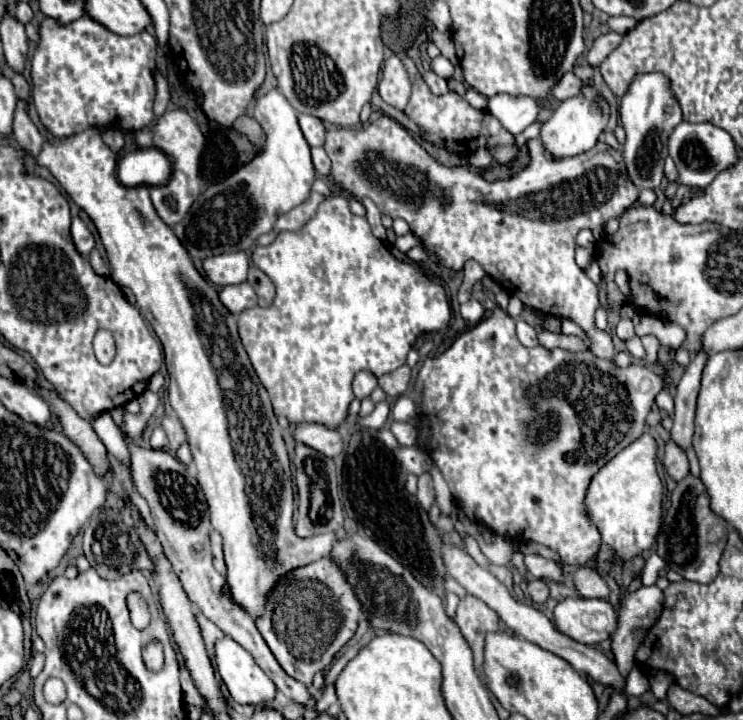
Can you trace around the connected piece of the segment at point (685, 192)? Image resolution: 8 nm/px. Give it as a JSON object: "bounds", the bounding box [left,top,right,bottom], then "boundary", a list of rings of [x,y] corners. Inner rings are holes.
{"bounds":[671,186,703,210],"boundary":[[[679,186],[679,188],[677,188],[677,194],[675,194],[675,196],[673,196],[673,200],[671,200],[671,206],[673,206],[673,210],[677,210],[681,204],[685,204],[685,202],[689,202],[689,200],[697,198],[697,196],[703,196],[703,190],[701,190],[701,188],[693,188],[693,186]]]}

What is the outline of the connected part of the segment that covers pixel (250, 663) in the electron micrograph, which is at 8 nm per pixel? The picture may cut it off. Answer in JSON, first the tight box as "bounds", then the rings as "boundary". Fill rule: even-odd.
{"bounds":[215,636,275,704],"boundary":[[[225,636],[215,644],[215,662],[221,680],[237,704],[267,704],[275,698],[273,680],[257,666],[253,656],[233,638]]]}

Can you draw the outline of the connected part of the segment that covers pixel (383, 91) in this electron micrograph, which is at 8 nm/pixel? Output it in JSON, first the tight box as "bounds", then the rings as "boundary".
{"bounds":[379,54,411,110],"boundary":[[[395,54],[391,58],[387,58],[383,64],[383,72],[381,72],[381,80],[379,80],[379,94],[389,106],[393,106],[397,110],[403,110],[409,102],[409,96],[411,96],[409,76],[407,76],[401,60]]]}

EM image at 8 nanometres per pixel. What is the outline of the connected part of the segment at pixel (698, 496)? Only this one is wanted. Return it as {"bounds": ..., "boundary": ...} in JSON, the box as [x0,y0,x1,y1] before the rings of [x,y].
{"bounds":[657,474,727,584],"boundary":[[[687,474],[681,482],[677,482],[671,494],[671,506],[663,516],[661,532],[657,536],[657,554],[673,572],[681,574],[685,580],[709,584],[717,576],[717,564],[725,542],[727,522],[711,510],[711,500],[701,478]]]}

